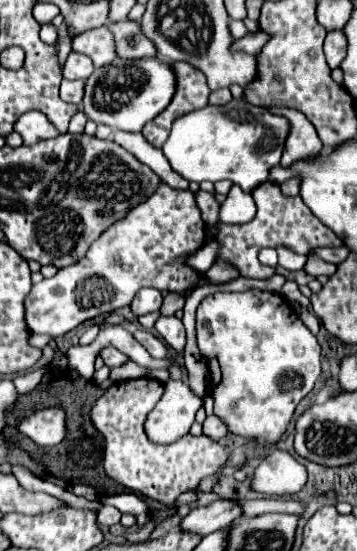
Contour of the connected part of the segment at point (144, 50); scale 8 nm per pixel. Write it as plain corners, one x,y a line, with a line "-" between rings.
119,20
119,22
109,22
107,28
115,36
115,52
119,58
125,58
125,60
157,58
157,48
143,34
141,22

